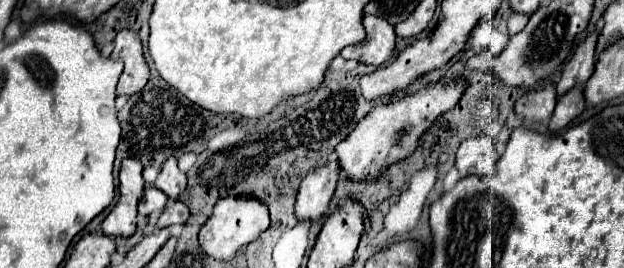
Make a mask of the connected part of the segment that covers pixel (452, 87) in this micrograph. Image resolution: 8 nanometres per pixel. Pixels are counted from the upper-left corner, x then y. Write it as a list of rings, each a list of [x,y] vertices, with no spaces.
[[[436,82],[416,94],[394,98],[390,104],[380,104],[372,108],[366,118],[358,122],[358,126],[350,132],[350,136],[336,146],[336,156],[340,164],[340,176],[352,182],[362,180],[376,180],[396,162],[406,160],[416,148],[420,136],[434,124],[434,120],[444,114],[446,110],[454,108],[464,92],[464,82]]]

